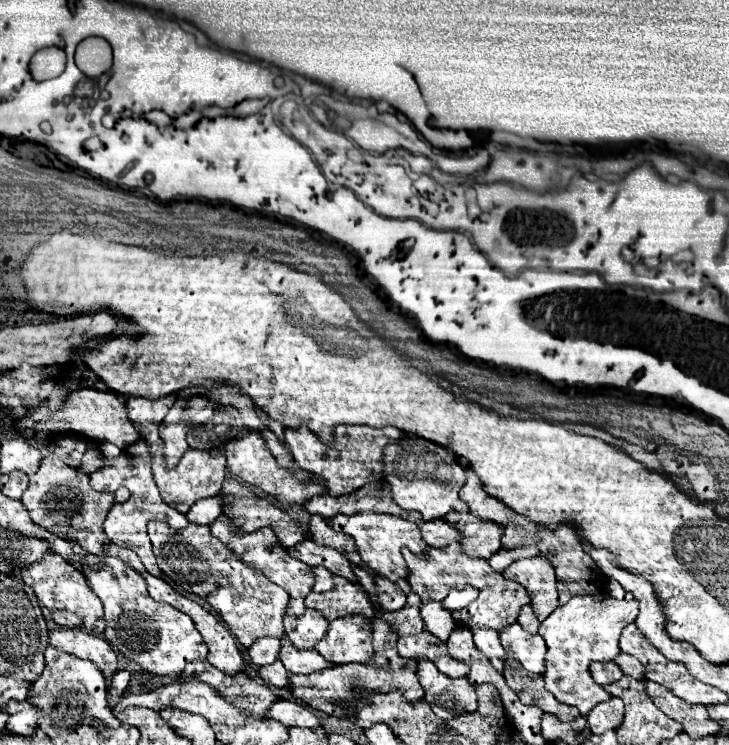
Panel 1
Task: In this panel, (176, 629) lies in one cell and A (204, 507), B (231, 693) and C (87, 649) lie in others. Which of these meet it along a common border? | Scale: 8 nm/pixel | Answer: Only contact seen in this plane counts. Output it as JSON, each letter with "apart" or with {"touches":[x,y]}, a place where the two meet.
{"A":"apart","B":{"touches":[188,663]},"C":{"touches":[110,644]}}

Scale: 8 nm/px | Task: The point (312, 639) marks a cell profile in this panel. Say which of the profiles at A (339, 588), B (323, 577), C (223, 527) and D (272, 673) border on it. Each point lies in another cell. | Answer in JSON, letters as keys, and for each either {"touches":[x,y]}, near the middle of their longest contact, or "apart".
{"A":{"touches":[320,613]},"B":"apart","C":{"touches":[296,615]},"D":"apart"}

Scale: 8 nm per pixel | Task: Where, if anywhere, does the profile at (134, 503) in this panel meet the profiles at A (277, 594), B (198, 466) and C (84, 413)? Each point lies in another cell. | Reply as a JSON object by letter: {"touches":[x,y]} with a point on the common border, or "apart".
{"A":{"touches":[151,542]},"B":{"touches":[157,485]},"C":{"touches":[131,443]}}

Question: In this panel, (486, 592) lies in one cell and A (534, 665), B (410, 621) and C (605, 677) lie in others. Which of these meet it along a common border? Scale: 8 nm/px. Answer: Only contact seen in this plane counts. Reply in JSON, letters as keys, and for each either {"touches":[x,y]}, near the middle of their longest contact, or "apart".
{"A":{"touches":[507,626]},"B":{"touches":[417,596]},"C":"apart"}

